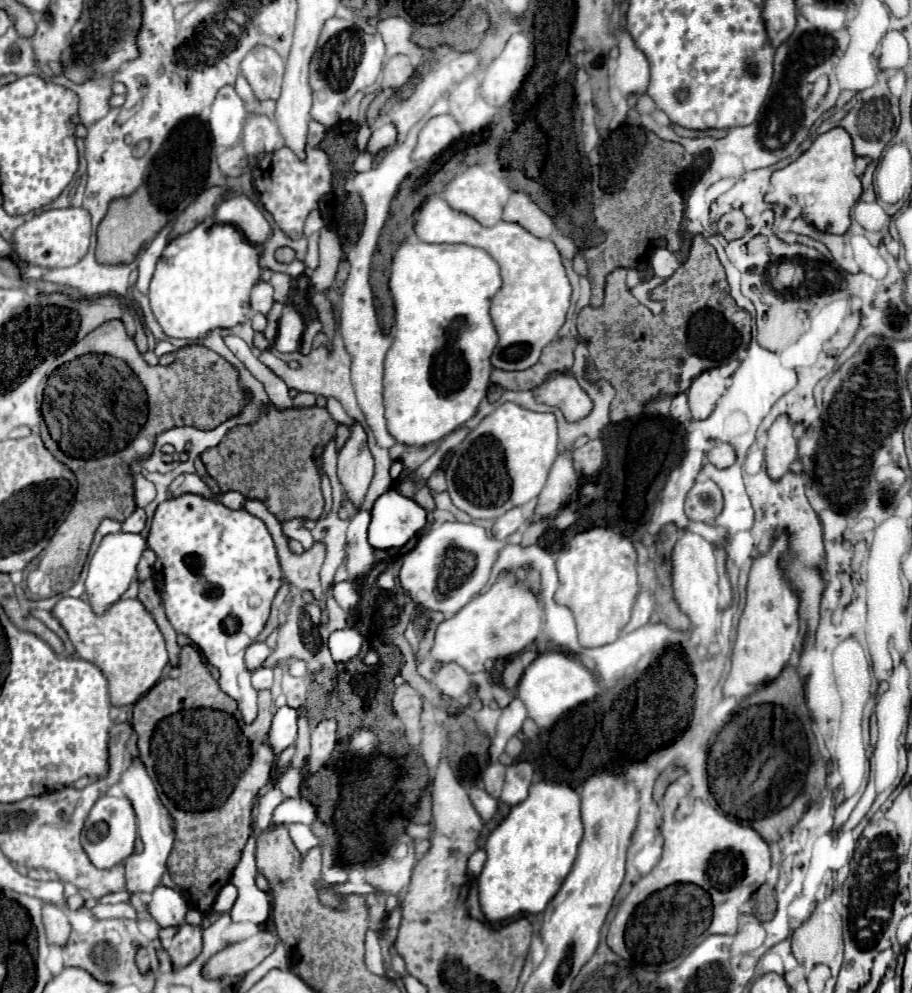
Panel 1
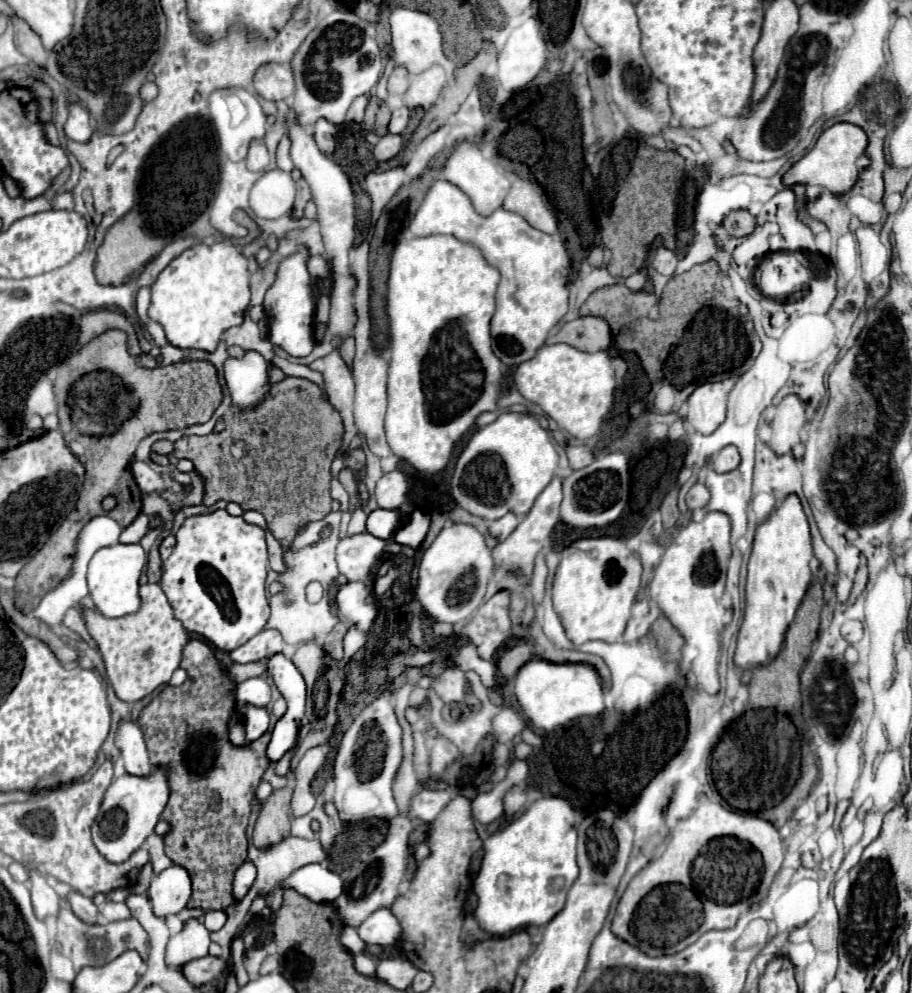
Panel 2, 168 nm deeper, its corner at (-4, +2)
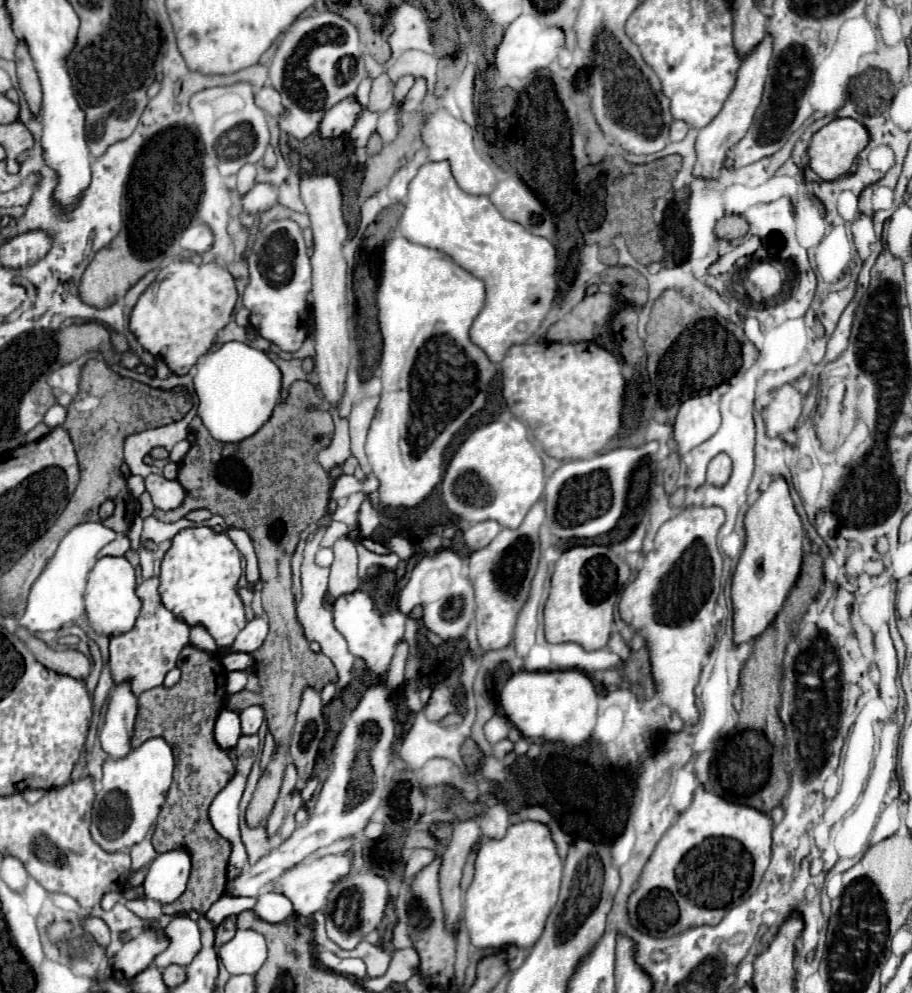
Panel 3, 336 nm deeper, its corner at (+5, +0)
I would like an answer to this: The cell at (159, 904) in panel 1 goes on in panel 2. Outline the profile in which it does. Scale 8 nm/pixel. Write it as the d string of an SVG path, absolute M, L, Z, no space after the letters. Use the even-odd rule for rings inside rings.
M176 864L154 876L148 888L148 896L156 916L178 914L182 908L186 908L190 894L192 894L190 874L186 868Z

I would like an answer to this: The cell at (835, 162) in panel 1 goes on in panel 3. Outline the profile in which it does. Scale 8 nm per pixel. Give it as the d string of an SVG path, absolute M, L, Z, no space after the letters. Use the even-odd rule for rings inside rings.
M835 118L833 122L829 122L819 132L813 134L811 144L807 148L809 168L825 182L837 180L837 178L841 178L849 172L851 164L855 162L859 152L867 146L867 142L869 142L869 134L857 120L853 120L853 118Z

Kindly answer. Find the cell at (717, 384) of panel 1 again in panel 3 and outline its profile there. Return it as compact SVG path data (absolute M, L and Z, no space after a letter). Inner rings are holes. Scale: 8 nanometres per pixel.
M709 394L685 400L675 418L675 442L679 452L689 452L709 440L717 432L719 424L719 404L711 400Z

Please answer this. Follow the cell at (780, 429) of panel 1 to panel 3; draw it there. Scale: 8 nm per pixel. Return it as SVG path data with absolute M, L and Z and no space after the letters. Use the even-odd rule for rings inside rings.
M785 384L783 388L777 390L775 398L763 412L769 438L781 438L785 432L795 428L801 416L801 402L803 402L803 396L797 392L793 384Z

